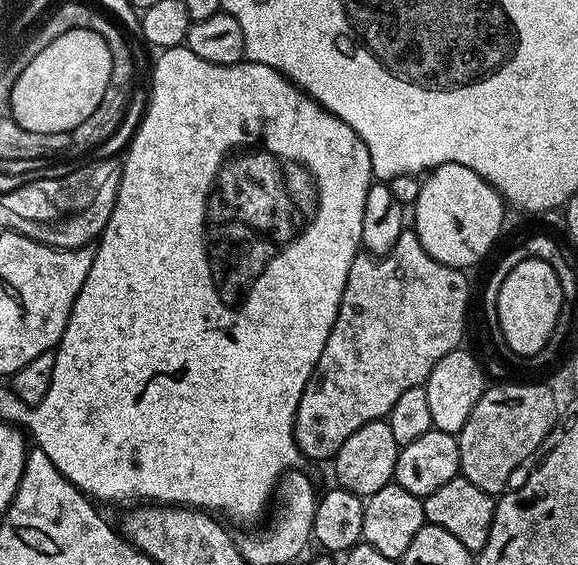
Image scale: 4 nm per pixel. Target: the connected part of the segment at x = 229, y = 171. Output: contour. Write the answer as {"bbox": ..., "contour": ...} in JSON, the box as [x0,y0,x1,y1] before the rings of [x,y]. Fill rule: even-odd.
{"bbox":[30,47,372,521],"contour":[[[185,47],[177,49],[164,49],[157,54],[158,62],[154,65],[154,86],[150,89],[150,106],[146,109],[146,114],[142,117],[142,122],[138,125],[138,130],[134,133],[134,138],[130,141],[130,150],[127,151],[126,157],[122,161],[122,178],[120,179],[121,191],[116,195],[116,203],[112,207],[112,215],[108,219],[108,223],[104,227],[102,236],[96,242],[94,249],[94,258],[92,259],[92,271],[88,271],[88,279],[84,279],[84,287],[80,291],[80,295],[76,295],[76,303],[70,312],[70,318],[66,324],[66,332],[62,338],[58,340],[56,346],[56,356],[54,366],[52,367],[52,383],[48,383],[48,395],[44,395],[44,399],[40,399],[40,403],[33,406],[30,417],[30,433],[34,436],[33,444],[44,451],[48,458],[56,465],[62,476],[70,481],[79,489],[81,493],[93,499],[95,502],[101,501],[138,501],[142,503],[161,503],[166,507],[189,507],[191,509],[201,509],[209,511],[214,515],[221,515],[223,518],[231,517],[234,521],[254,521],[266,509],[266,504],[270,501],[270,496],[275,496],[276,490],[279,488],[280,482],[287,473],[295,468],[294,465],[300,461],[298,452],[298,444],[294,438],[294,420],[296,419],[296,411],[300,407],[300,395],[304,395],[304,387],[308,383],[310,376],[314,374],[316,363],[320,359],[320,355],[324,351],[324,343],[328,343],[328,335],[334,326],[334,320],[338,314],[340,307],[340,299],[342,292],[346,286],[348,279],[348,271],[352,267],[352,263],[360,256],[362,249],[362,239],[300,239],[300,237],[290,237],[290,215],[298,213],[298,201],[296,197],[362,197],[368,199],[368,191],[371,185],[314,185],[318,183],[318,169],[326,163],[372,163],[369,155],[320,155],[320,149],[324,147],[326,141],[338,143],[338,125],[342,121],[336,118],[336,133],[328,139],[324,137],[324,141],[318,147],[310,145],[310,135],[306,135],[306,123],[312,121],[316,115],[320,117],[320,113],[325,111],[323,105],[319,105],[317,101],[310,98],[307,93],[303,93],[298,86],[292,84],[279,69],[268,67],[264,63],[256,63],[243,59],[238,65],[217,65],[216,63],[208,63],[204,59],[200,59],[200,55],[192,55],[192,51]],[[330,159],[367,159],[367,161],[330,161]],[[74,457],[82,464],[82,469],[74,469]]]}

